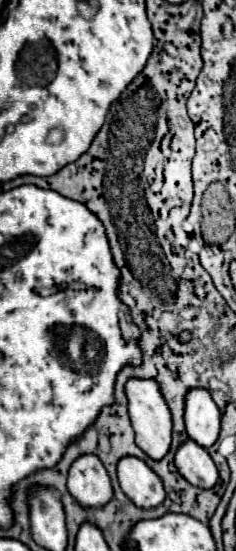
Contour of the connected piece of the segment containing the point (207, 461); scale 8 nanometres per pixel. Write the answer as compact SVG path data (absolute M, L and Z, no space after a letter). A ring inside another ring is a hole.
M186 439L178 447L178 451L174 455L174 465L176 465L178 473L196 487L210 489L218 481L218 469L214 465L214 461L210 459L208 451L192 439Z

